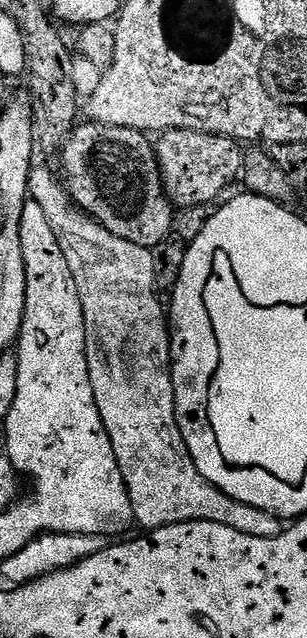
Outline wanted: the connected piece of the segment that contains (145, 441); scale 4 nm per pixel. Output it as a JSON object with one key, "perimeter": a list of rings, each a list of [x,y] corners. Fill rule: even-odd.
{"perimeter":[[[33,167],[28,175],[28,194],[31,200],[38,202],[42,206],[46,219],[50,222],[50,230],[54,230],[54,238],[58,238],[58,246],[62,246],[62,254],[66,262],[70,262],[70,274],[74,274],[74,282],[78,286],[78,294],[82,302],[82,314],[84,315],[84,325],[86,326],[86,366],[90,370],[90,386],[94,386],[94,402],[98,402],[98,414],[102,414],[102,422],[106,426],[106,434],[110,434],[110,442],[114,446],[114,458],[118,458],[118,466],[122,470],[122,478],[126,482],[126,490],[130,494],[130,506],[132,507],[132,518],[137,525],[141,524],[141,529],[151,530],[161,528],[167,524],[177,524],[178,522],[218,522],[218,526],[230,526],[230,530],[238,530],[238,534],[250,534],[250,538],[274,538],[282,534],[286,527],[285,521],[279,516],[270,514],[266,510],[258,510],[258,506],[246,506],[246,502],[238,502],[230,498],[218,486],[214,486],[194,466],[194,458],[190,458],[190,450],[182,438],[182,430],[176,421],[176,403],[174,402],[174,382],[172,381],[172,338],[170,335],[170,320],[166,315],[165,305],[156,297],[154,292],[154,258],[151,248],[134,246],[134,242],[126,242],[110,230],[106,230],[102,225],[96,223],[87,212],[81,212],[72,203],[65,185],[61,183],[48,168]]]}

